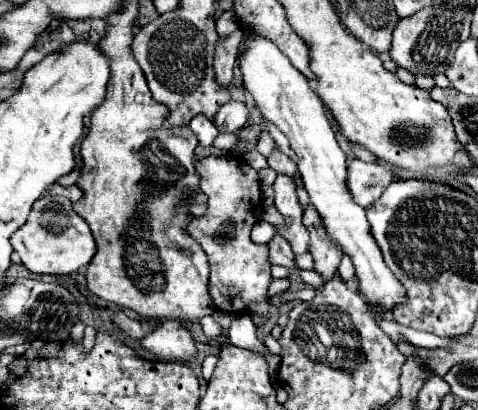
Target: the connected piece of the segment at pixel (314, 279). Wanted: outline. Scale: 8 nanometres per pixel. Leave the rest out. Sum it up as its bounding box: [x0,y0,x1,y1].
[299,270,325,290]

